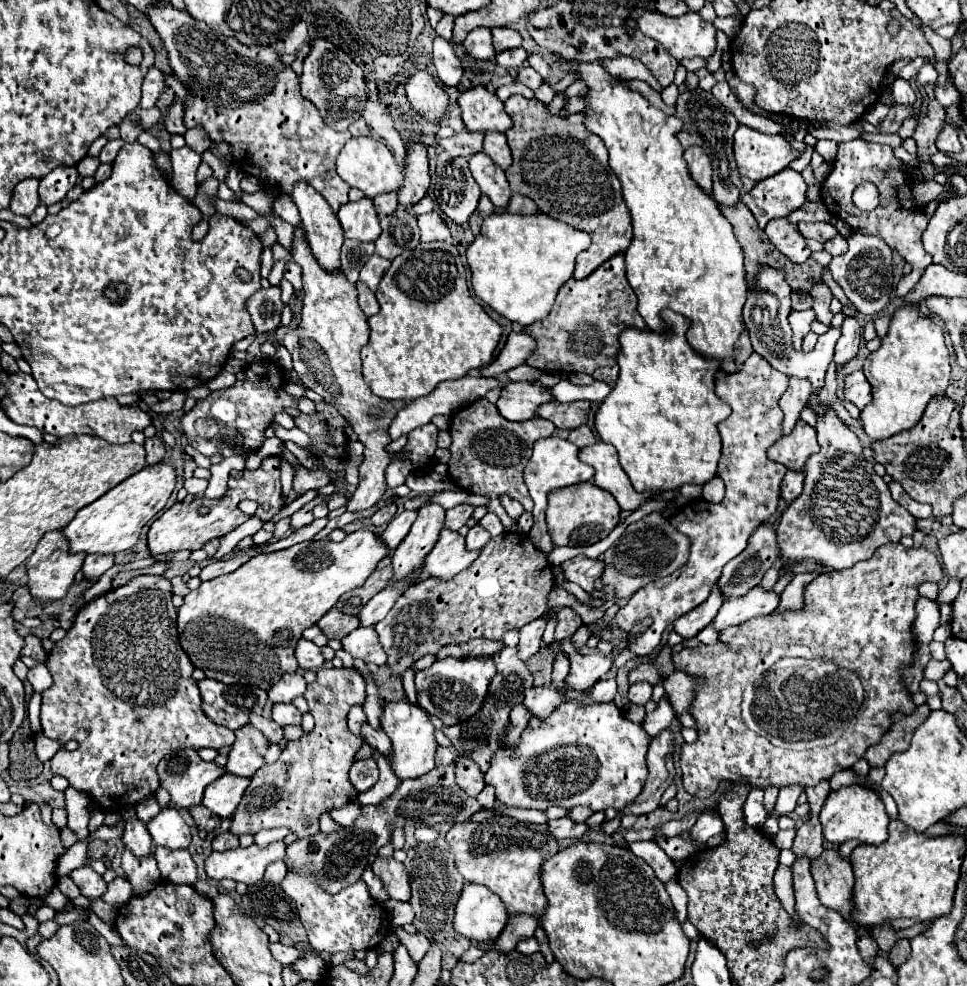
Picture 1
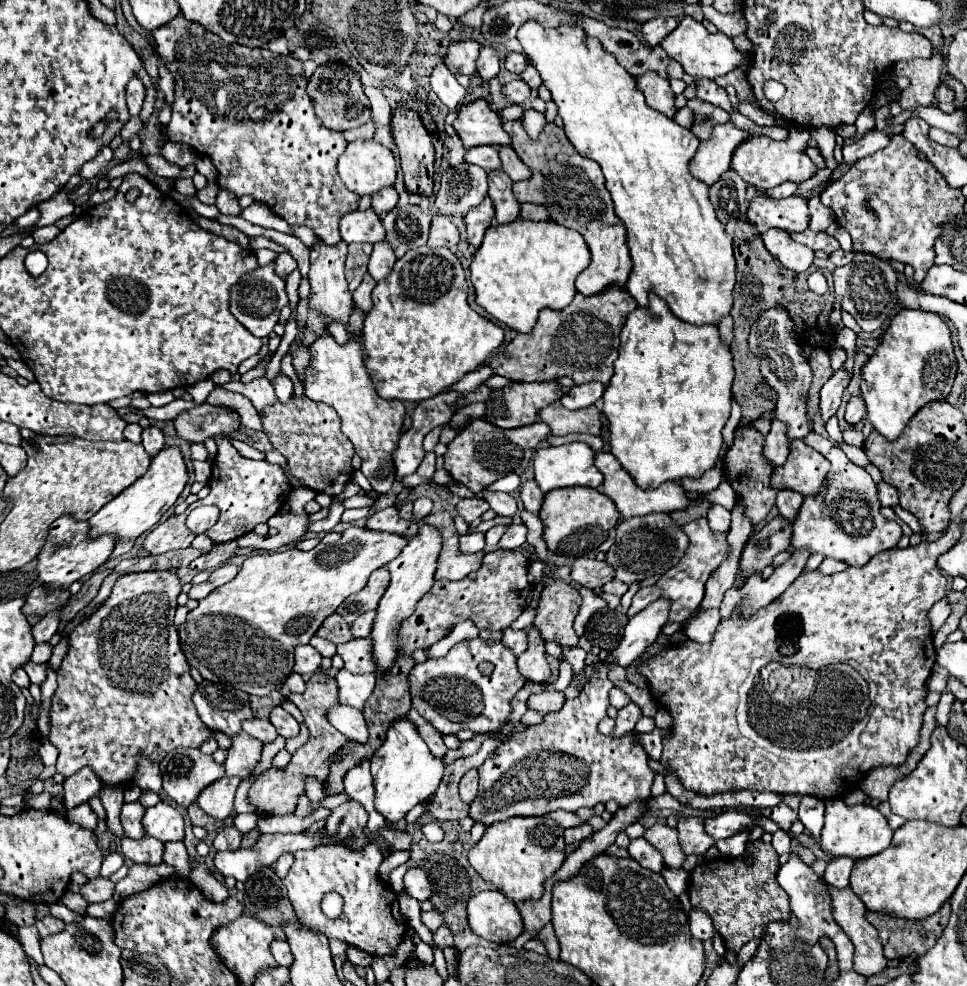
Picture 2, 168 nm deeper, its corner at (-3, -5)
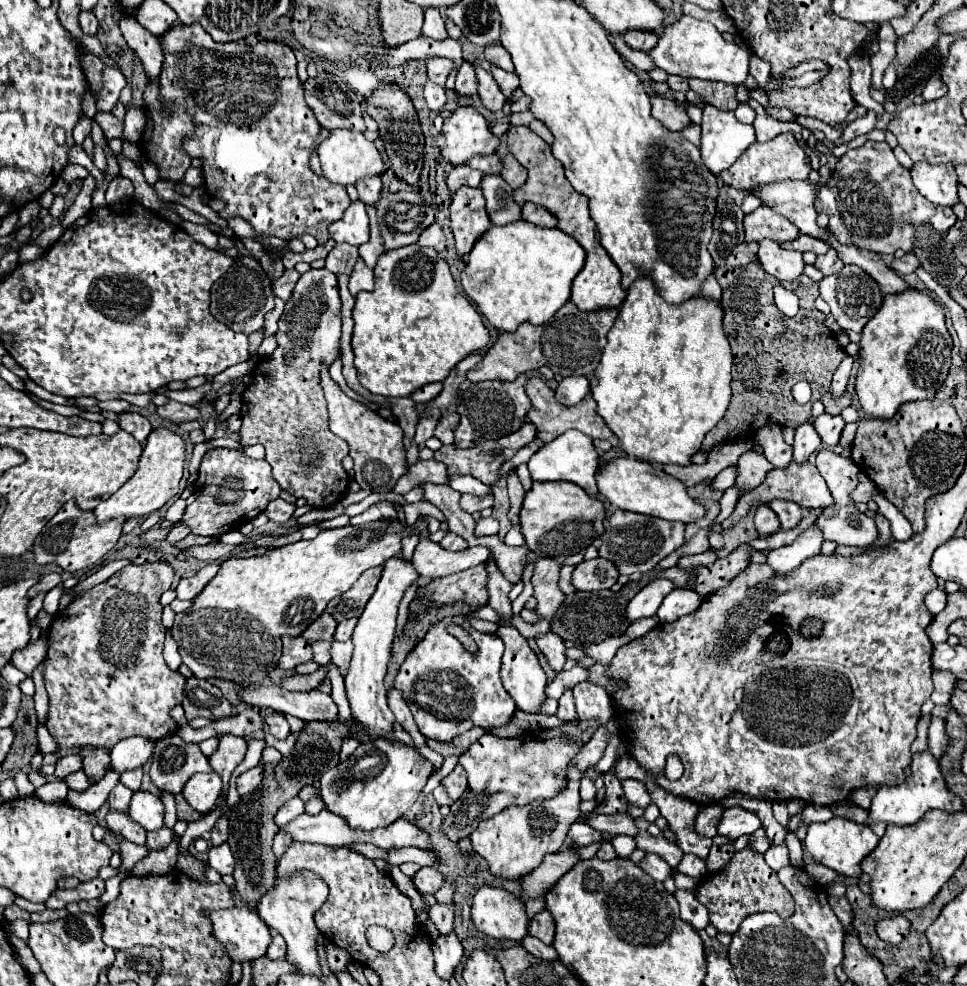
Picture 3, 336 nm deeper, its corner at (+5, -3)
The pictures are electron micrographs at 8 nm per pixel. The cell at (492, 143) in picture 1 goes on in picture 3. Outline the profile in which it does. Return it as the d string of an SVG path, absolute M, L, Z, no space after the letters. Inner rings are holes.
M506 154L502 158L502 172L500 176L512 186L512 188L518 188L526 182L526 174L528 170L524 170L524 166L520 166L520 162L516 162L516 158L512 154Z

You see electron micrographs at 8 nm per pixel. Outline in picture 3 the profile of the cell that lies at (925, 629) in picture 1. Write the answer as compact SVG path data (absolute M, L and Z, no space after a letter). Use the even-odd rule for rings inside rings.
M940 588L932 590L932 592L926 596L926 608L928 608L934 616L944 610L944 602L946 602L946 592L940 590Z

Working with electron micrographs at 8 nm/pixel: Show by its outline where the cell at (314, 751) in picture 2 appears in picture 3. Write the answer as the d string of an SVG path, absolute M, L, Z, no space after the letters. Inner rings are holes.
M256 766L236 780L236 788L238 788L240 796L244 796L244 794L252 794L252 790L260 790L260 782L264 782L264 770L260 770L260 766Z

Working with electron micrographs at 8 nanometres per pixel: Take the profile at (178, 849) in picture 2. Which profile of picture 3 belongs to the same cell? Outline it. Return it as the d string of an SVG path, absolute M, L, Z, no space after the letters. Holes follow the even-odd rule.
M162 828L162 830L156 830L156 832L148 832L148 848L150 850L164 850L166 846L170 846L170 842L174 840L174 834L172 830L168 828Z

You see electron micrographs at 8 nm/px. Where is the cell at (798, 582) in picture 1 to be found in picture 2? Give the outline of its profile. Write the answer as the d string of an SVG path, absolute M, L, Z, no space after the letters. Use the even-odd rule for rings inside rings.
M824 558L824 562L822 562L822 566L818 568L822 574L836 574L836 572L842 572L842 570L846 570L848 568L848 564L844 564L844 562L840 562L840 560L834 560L834 558Z

